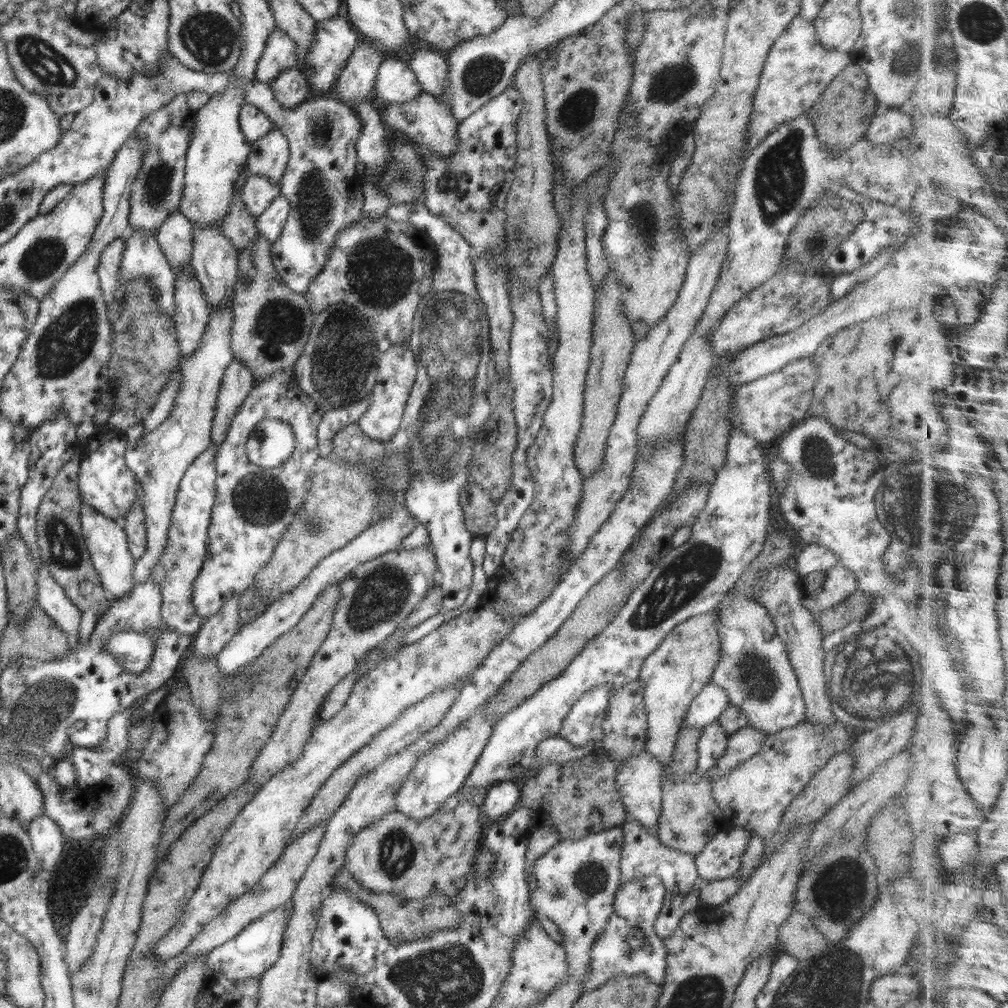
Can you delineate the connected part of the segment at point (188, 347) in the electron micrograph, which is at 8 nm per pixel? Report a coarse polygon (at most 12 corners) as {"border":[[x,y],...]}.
{"border":[[175,272],[182,360],[200,345],[211,310],[195,273]]}

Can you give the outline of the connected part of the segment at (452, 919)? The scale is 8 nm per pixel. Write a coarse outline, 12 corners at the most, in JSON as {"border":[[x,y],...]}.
{"border":[[344,865],[331,888],[371,906],[394,945],[454,929],[445,894],[406,900],[364,888]]}

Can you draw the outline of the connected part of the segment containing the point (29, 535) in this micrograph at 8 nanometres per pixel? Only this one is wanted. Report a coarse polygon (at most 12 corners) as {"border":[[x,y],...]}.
{"border":[[67,412],[29,434],[28,481],[17,528],[42,560],[38,508],[60,468],[81,448]]}

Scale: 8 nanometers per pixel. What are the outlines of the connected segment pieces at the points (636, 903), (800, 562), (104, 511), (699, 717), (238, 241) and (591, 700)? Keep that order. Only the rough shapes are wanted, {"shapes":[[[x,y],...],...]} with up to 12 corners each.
{"shapes":[[[656,876],[622,880],[582,993],[617,976],[665,985]],[[809,544],[796,558],[800,580],[838,564],[834,552]],[[122,431],[84,442],[81,501],[114,522],[142,502]],[[709,682],[694,697],[684,727],[703,729],[730,705]],[[243,166],[231,207],[220,224],[234,249],[248,249],[259,234],[241,190],[250,172]],[[602,684],[572,705],[557,736],[599,745],[614,690]]]}

